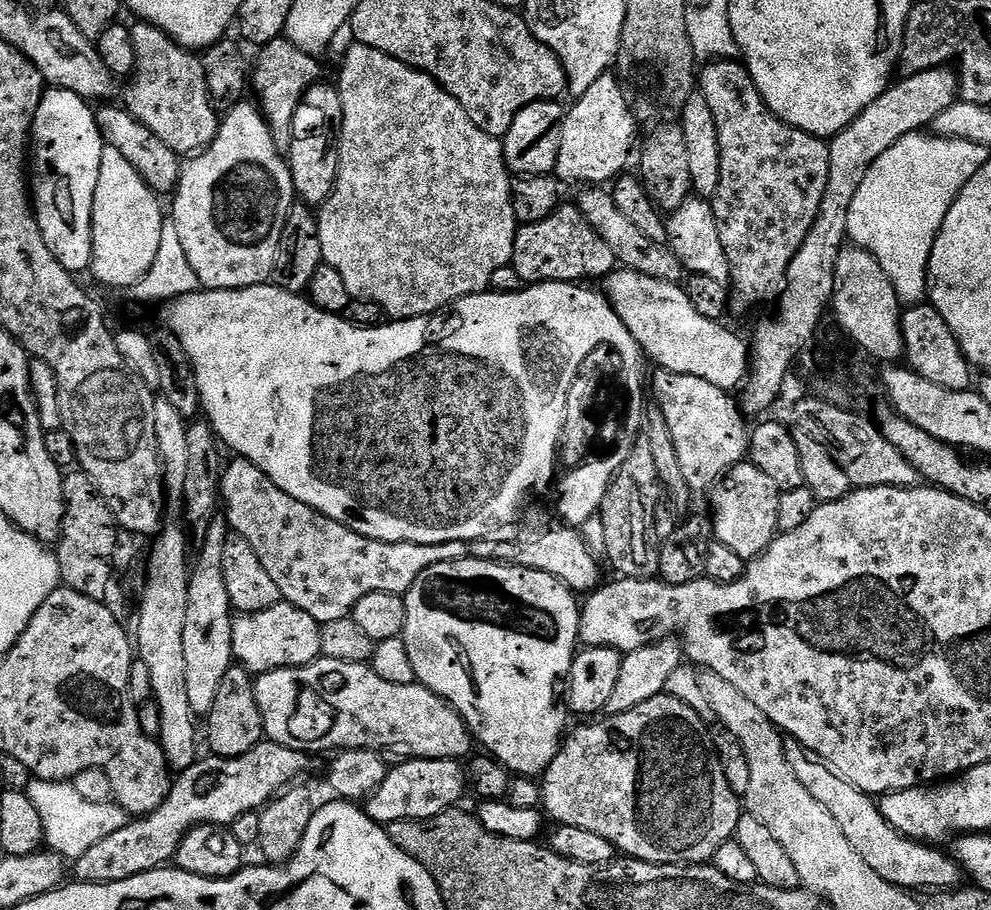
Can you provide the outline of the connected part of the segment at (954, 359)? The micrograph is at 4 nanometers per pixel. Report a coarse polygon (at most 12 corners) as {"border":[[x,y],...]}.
{"border":[[931,303],[900,317],[903,359],[946,386],[973,387],[973,365]]}

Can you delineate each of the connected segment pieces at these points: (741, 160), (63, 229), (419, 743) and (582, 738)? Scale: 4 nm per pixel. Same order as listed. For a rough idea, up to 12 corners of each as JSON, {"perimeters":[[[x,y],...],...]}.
{"perimeters":[[[739,59],[698,72],[730,308],[781,291],[829,141],[768,109]],[[45,91],[30,196],[50,254],[92,266],[105,146],[89,101]],[[321,658],[261,672],[290,750],[463,761],[474,737],[419,682]],[[678,698],[573,727],[557,825],[651,864],[733,839],[705,721]]]}

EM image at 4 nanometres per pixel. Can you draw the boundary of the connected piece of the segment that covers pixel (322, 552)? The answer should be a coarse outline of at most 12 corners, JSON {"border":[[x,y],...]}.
{"border":[[254,462],[220,478],[222,516],[281,597],[322,626],[403,594],[462,540],[366,538]]}

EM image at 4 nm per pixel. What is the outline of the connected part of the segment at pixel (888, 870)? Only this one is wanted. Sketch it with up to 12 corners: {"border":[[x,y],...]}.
{"border":[[803,748],[786,762],[862,862],[905,890],[952,890],[947,852],[903,836],[868,793]]}

